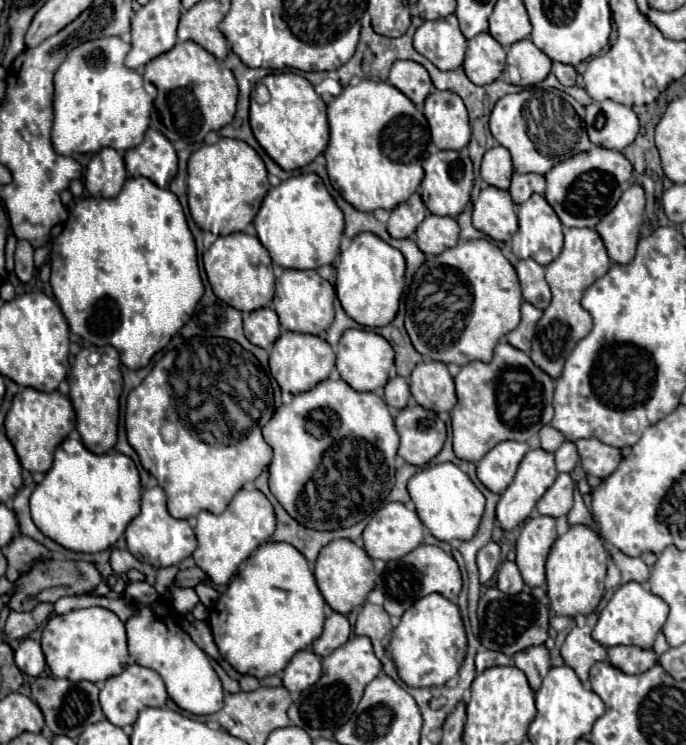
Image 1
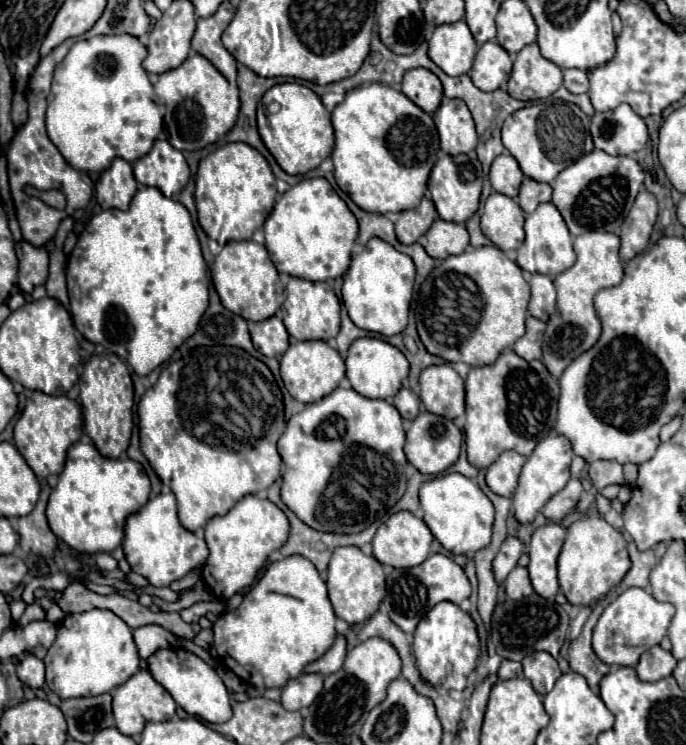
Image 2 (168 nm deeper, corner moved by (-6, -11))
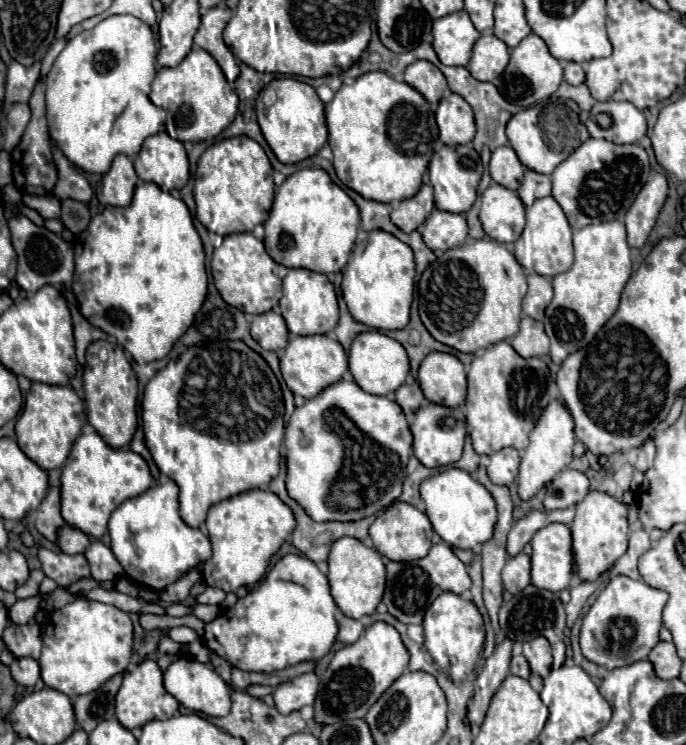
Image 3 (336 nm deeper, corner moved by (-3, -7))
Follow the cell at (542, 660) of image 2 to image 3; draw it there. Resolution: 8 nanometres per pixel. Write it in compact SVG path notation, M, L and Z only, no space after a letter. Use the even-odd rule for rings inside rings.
M544 637L532 639L528 643L524 643L524 657L528 659L530 671L536 677L548 677L550 667L552 667L552 651L550 651L550 643Z

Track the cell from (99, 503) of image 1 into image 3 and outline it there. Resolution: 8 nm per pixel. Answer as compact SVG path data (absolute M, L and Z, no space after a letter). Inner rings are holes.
M98 433L80 435L64 463L60 475L60 513L66 525L80 529L82 533L102 539L108 531L110 513L130 497L144 493L152 483L146 461L134 451L110 449Z

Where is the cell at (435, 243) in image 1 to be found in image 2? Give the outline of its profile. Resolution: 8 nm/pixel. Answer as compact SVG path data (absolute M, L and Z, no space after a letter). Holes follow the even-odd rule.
M435 219L431 229L423 235L423 247L433 259L447 259L449 255L459 255L469 247L469 233L461 223L449 223L443 219Z

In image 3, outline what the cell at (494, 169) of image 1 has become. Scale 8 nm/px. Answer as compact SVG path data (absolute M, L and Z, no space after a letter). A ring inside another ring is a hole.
M498 147L492 153L492 159L490 159L490 177L498 185L516 191L520 187L522 175L524 175L524 165L518 161L518 157L516 157L516 153L514 153L512 147Z

